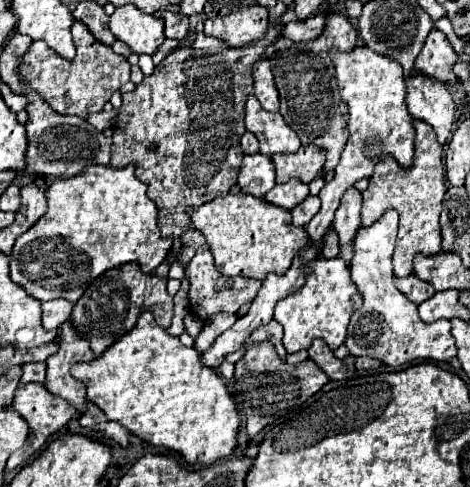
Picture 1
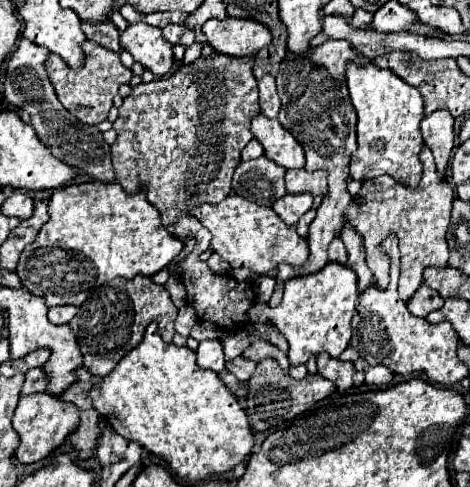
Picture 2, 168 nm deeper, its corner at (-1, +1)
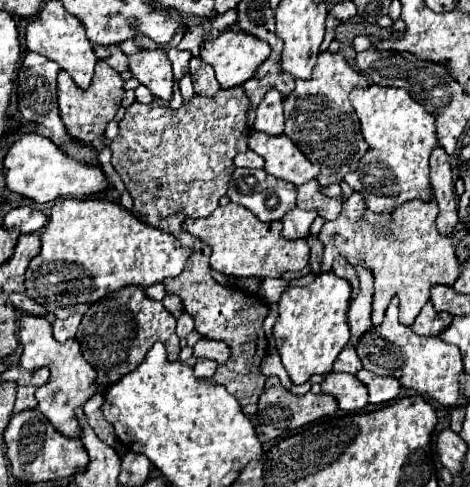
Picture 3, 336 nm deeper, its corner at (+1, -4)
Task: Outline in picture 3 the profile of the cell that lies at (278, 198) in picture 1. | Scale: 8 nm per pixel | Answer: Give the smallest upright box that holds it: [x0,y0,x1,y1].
[281,209,317,241]

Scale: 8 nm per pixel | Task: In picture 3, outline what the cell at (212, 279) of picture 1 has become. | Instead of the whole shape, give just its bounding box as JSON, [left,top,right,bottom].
[163,243,269,417]

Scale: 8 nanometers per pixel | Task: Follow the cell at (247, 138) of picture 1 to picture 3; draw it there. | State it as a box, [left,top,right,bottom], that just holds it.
[235,151,263,169]

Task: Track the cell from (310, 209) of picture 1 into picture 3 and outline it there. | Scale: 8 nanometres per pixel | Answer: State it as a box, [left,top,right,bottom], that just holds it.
[307,237,323,273]

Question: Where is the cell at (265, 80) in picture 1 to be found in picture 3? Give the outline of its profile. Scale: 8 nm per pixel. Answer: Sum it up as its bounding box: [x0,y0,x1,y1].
[255,89,285,135]

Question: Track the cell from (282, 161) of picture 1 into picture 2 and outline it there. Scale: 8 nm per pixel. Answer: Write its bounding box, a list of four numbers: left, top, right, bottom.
[285,168,327,196]

